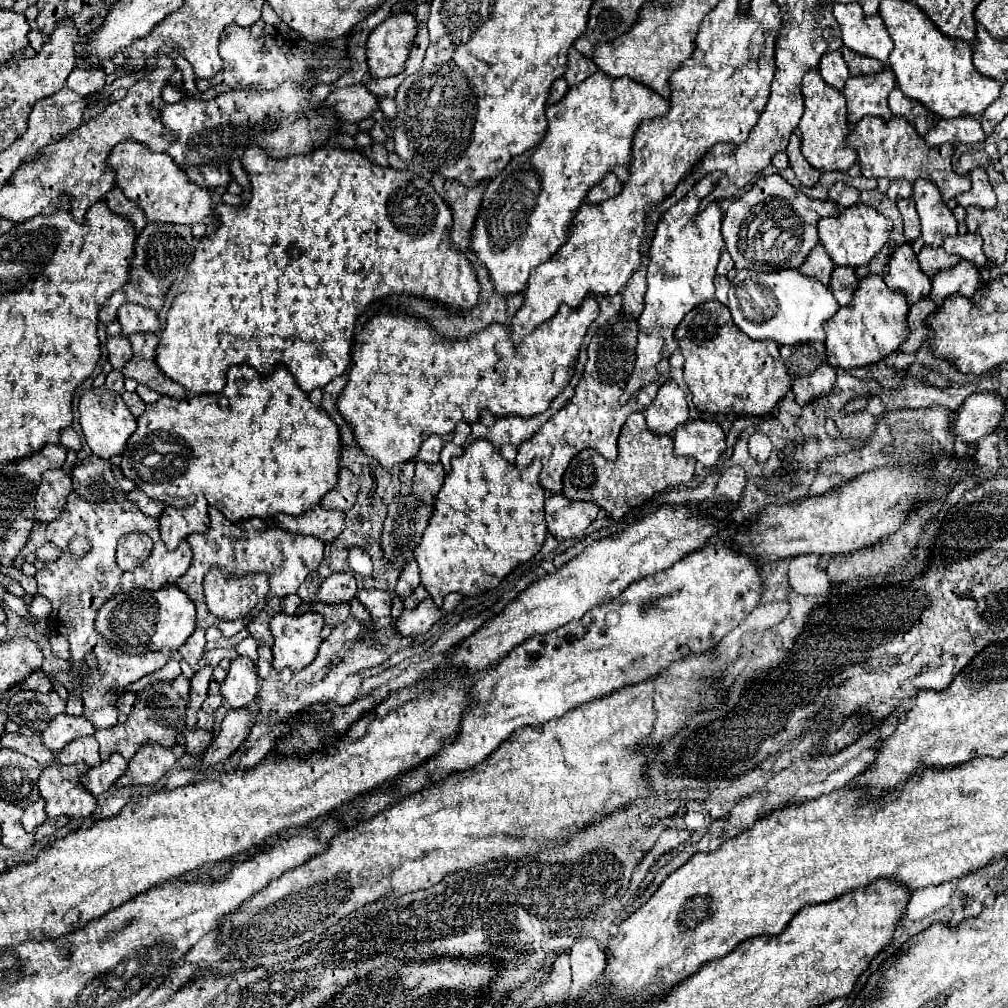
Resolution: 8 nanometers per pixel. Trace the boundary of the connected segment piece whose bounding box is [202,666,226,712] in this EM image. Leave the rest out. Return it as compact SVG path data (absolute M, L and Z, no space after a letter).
M220 666L214 668L214 674L212 674L212 680L210 680L210 690L208 690L208 698L204 700L202 704L202 710L204 712L214 712L218 706L222 706L222 694L220 694L220 686L222 686L222 680L226 678L226 670L222 670Z

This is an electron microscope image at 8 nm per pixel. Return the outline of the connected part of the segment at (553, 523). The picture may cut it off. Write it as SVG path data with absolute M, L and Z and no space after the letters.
M550 494L544 504L548 532L556 540L568 540L584 532L596 518L598 506L592 502L572 502L562 494Z

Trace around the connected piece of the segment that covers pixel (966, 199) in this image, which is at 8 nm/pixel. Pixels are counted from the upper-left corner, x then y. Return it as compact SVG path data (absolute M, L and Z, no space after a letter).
M974 168L974 172L970 172L972 178L972 188L964 194L958 194L956 200L960 206L968 208L968 206L980 206L980 208L994 208L996 206L996 194L988 182L986 170L984 168Z

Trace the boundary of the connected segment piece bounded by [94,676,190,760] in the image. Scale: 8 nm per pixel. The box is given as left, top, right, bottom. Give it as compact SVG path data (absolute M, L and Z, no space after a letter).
M178 676L176 680L170 680L170 682L156 682L156 684L146 686L142 692L138 692L134 710L124 724L116 724L106 730L96 730L94 738L100 742L100 758L106 760L106 758L110 758L112 752L118 752L126 760L130 760L136 754L136 750L146 742L174 746L178 734L186 726L188 692L190 692L190 682L184 676Z

